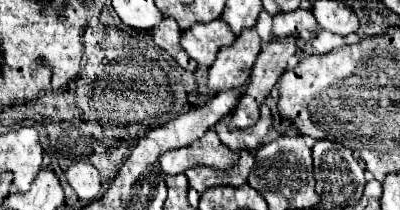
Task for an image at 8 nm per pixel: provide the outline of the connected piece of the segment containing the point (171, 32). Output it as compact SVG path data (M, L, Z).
M164 16L162 24L158 24L158 26L154 26L150 30L152 40L162 50L166 50L170 56L174 56L178 60L178 64L182 64L182 66L198 66L194 60L190 60L190 56L186 56L186 52L182 52L180 34L182 34L182 30L178 28L178 24L174 24L174 20L170 20L170 16Z

